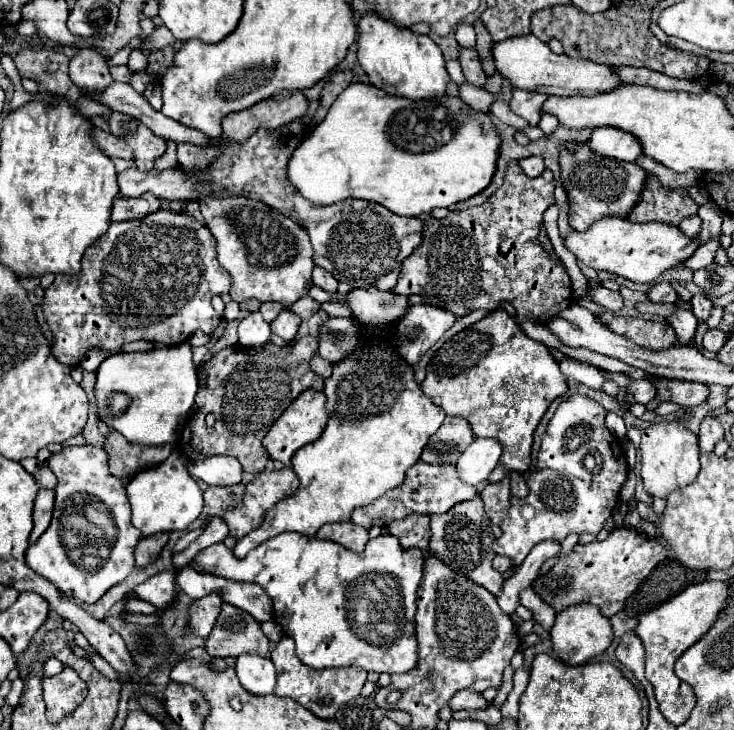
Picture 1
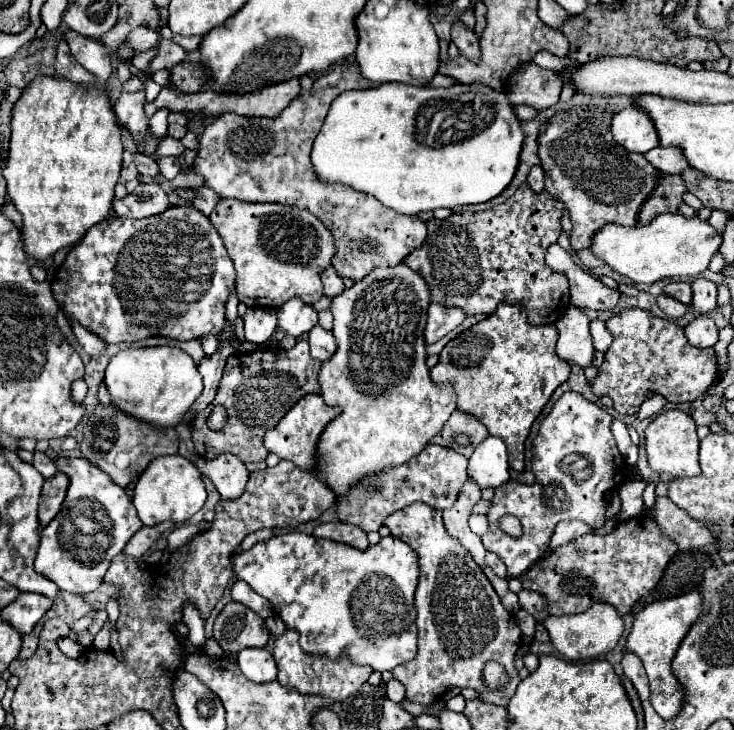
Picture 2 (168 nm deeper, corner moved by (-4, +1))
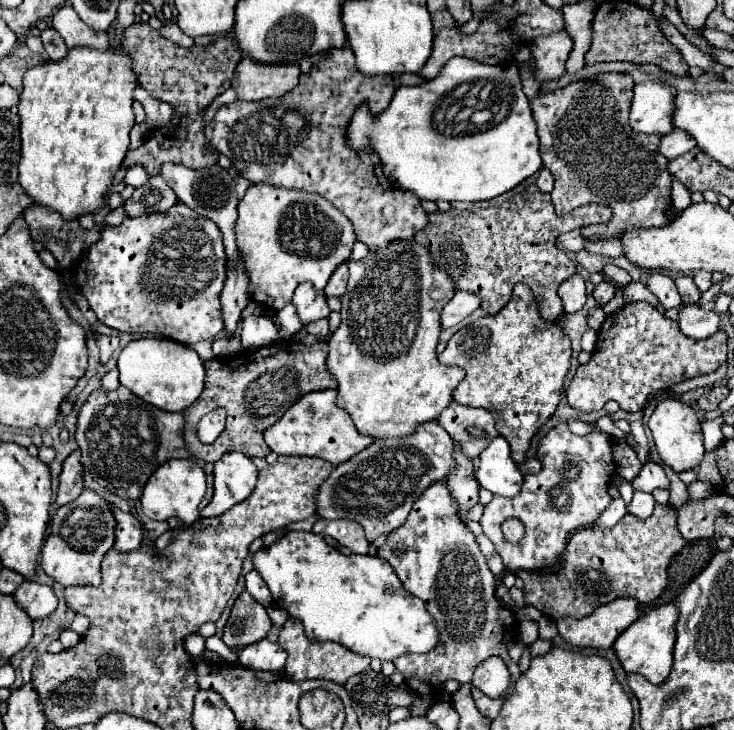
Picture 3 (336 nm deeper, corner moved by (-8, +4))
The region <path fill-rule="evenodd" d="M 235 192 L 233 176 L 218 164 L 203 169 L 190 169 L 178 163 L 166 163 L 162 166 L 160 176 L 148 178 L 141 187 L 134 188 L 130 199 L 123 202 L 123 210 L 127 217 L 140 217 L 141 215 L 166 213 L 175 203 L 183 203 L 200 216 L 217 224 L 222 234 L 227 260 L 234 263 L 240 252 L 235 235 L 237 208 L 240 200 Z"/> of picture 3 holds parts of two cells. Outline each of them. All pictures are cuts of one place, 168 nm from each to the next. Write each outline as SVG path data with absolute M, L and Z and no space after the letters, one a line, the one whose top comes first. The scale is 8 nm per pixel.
M166 163L162 166L160 176L173 189L178 202L187 205L200 216L213 221L219 227L222 234L222 241L226 249L227 260L234 263L237 261L239 247L236 242L235 225L238 218L239 199L235 193L235 181L227 170L218 164L213 164L203 169L190 169L178 163Z
M156 176L148 178L141 187L134 188L130 199L123 202L123 210L127 217L140 217L166 213L177 202L173 189L163 180L163 176Z

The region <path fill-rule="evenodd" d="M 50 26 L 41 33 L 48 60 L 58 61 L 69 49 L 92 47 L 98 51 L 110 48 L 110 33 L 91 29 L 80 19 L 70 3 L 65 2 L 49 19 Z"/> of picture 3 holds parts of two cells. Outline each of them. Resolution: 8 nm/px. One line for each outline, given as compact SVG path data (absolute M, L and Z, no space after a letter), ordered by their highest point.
M68 2L60 6L60 9L49 19L49 23L63 38L68 49L83 46L105 51L110 48L110 33L88 27Z
M52 26L42 31L40 37L43 47L47 51L47 55L49 55L48 60L58 61L59 59L63 59L63 56L69 52L65 41L63 41L63 38L59 36L59 33L55 29L52 29Z

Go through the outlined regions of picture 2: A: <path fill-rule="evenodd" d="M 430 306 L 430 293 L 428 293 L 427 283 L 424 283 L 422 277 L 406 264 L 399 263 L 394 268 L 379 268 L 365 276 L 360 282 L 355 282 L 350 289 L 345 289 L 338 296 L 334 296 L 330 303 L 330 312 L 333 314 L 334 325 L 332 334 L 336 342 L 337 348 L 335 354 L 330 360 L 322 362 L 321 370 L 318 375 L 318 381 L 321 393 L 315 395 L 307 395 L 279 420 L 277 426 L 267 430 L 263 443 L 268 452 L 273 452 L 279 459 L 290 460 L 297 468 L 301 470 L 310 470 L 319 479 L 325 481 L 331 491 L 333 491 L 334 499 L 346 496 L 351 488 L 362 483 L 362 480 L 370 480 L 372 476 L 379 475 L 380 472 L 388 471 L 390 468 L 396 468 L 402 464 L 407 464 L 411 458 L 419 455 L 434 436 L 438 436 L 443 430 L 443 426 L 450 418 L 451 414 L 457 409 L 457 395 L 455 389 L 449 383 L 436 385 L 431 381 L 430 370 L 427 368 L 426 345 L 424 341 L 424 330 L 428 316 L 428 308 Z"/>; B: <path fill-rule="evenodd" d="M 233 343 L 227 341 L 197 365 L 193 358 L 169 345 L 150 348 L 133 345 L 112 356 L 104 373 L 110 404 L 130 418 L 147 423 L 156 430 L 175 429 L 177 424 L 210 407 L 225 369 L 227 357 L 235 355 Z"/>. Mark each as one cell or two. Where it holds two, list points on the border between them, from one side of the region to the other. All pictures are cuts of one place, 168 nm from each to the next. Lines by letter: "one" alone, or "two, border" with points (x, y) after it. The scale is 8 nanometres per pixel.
A: two, border (320, 393), (322, 399), (329, 405), (335, 405), (339, 412), (317, 438), (312, 470)
B: two, border (198, 365), (197, 371), (203, 386), (198, 397), (186, 411), (183, 417), (185, 419)

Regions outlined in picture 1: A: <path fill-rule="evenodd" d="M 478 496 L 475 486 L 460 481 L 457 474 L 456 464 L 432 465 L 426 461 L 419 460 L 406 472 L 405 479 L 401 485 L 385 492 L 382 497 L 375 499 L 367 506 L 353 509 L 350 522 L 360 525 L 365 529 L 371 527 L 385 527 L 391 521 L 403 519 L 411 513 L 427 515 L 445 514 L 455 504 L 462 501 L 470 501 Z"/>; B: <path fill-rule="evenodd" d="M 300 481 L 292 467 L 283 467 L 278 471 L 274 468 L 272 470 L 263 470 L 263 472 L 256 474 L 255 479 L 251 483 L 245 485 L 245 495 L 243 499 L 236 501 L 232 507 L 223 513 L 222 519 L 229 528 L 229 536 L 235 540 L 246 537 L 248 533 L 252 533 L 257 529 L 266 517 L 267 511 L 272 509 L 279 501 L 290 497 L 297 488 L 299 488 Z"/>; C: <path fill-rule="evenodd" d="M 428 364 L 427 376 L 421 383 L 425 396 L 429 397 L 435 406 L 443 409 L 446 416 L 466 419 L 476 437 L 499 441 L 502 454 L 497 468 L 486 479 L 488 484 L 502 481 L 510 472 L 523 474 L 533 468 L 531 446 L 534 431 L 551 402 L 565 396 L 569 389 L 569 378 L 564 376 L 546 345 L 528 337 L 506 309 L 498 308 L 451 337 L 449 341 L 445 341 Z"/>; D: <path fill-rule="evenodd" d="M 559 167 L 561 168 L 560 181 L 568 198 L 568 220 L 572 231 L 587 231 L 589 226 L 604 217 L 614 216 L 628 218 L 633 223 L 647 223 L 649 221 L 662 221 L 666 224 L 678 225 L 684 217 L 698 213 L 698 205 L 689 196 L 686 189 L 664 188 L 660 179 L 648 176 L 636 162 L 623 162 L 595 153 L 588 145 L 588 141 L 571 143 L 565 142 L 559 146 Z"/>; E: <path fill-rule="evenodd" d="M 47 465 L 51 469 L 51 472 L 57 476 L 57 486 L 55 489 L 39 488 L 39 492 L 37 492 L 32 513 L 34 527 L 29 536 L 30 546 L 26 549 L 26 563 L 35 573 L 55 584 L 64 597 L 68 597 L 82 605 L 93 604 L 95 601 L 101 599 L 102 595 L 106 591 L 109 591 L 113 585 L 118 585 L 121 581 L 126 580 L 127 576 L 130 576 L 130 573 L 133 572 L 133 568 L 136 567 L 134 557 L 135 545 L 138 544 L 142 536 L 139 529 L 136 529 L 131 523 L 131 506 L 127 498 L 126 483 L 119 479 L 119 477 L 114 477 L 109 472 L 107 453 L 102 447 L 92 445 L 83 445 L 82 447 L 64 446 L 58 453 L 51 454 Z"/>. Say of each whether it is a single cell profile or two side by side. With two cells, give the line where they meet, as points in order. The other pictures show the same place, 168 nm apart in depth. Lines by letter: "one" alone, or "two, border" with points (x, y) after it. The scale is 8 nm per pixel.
A: one
B: one
C: one
D: two, border (648, 176), (645, 179), (637, 202), (628, 212), (628, 217)
E: two, border (54, 489), (53, 509), (49, 524), (36, 541), (30, 544)

